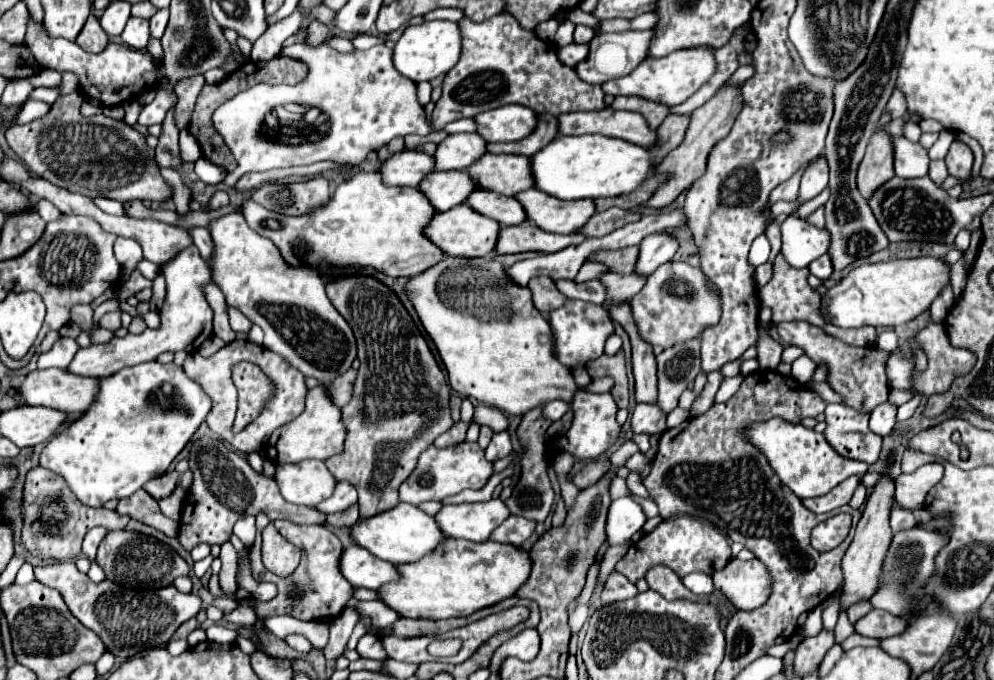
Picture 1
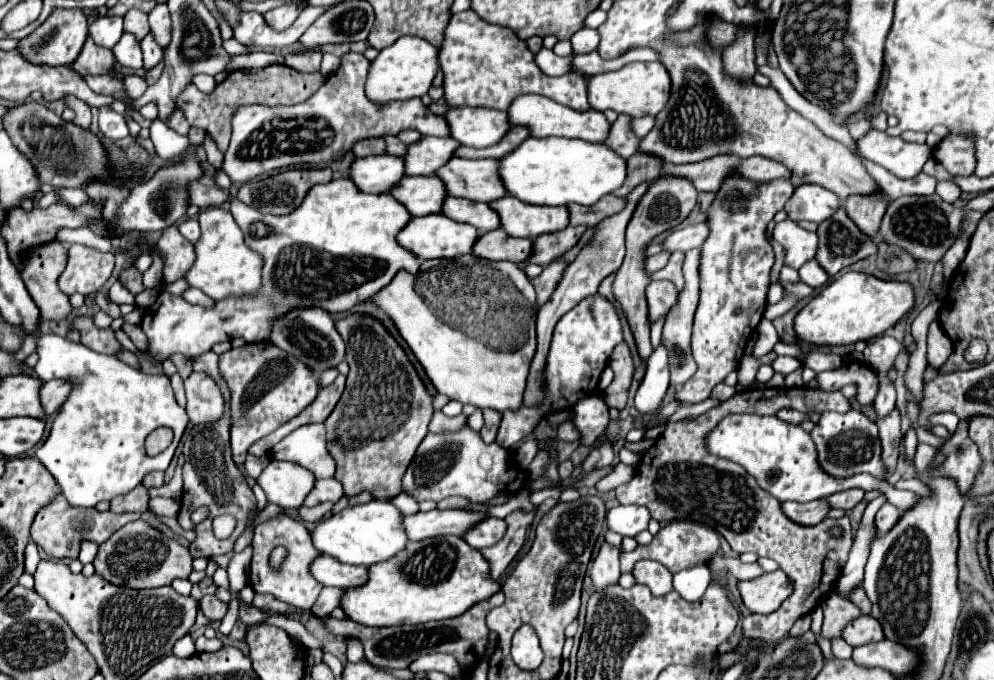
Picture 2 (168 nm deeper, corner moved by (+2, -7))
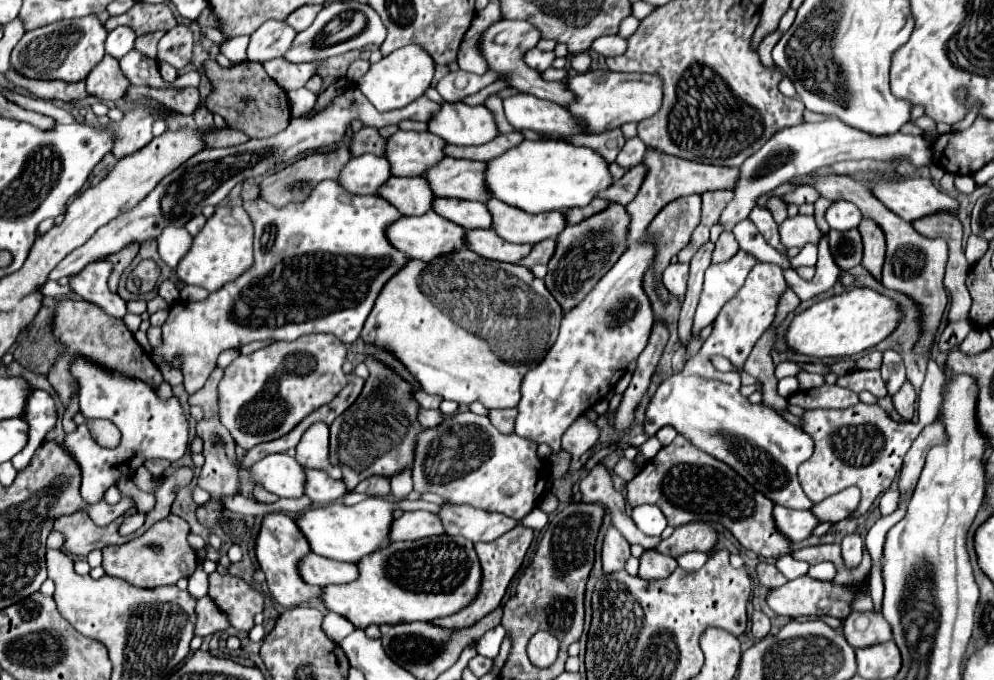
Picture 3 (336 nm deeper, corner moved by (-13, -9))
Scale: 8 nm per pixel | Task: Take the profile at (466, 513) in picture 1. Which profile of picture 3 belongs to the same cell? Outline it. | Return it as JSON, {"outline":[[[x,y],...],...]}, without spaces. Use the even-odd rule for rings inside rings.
{"outline":[[[405,511],[391,523],[389,539],[391,541],[411,541],[419,537],[441,535],[443,523],[435,513],[429,511]]]}

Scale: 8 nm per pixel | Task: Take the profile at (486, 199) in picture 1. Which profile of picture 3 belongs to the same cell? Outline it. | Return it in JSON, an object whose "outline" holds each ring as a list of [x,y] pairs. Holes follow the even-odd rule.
{"outline":[[[433,199],[433,211],[463,227],[465,231],[469,229],[489,229],[491,225],[491,217],[487,215],[487,207],[485,203],[479,203],[479,201],[463,201],[463,199]]]}

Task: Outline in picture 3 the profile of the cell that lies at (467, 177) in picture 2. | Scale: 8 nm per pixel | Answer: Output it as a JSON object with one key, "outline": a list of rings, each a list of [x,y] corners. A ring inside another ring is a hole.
{"outline":[[[443,157],[421,177],[427,179],[435,197],[455,197],[485,203],[491,197],[487,197],[483,187],[483,167],[487,167],[483,161]]]}

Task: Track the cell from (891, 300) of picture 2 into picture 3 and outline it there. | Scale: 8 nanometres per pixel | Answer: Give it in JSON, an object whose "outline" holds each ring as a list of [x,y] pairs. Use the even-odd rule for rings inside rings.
{"outline":[[[849,289],[841,295],[823,299],[803,311],[799,311],[787,327],[787,347],[799,355],[827,359],[847,357],[875,347],[895,331],[901,319],[901,309],[889,297],[879,295],[873,289]]]}

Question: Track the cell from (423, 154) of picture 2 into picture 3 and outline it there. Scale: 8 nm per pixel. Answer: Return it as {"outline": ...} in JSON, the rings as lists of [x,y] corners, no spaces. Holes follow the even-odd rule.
{"outline":[[[399,129],[387,139],[385,157],[391,165],[391,175],[419,177],[443,157],[443,141],[429,131],[415,133]]]}

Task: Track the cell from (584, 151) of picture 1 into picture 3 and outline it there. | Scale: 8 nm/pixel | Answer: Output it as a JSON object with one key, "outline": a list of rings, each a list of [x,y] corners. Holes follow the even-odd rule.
{"outline":[[[521,141],[517,147],[487,161],[485,169],[489,195],[525,213],[585,207],[597,191],[607,189],[611,183],[611,173],[601,155],[565,141]]]}

